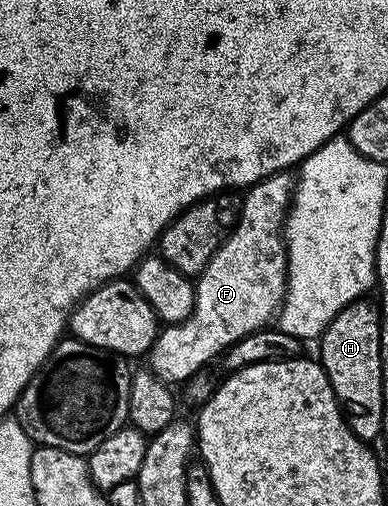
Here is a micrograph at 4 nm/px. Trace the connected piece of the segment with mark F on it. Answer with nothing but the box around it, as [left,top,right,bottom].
[145,171,295,386]

